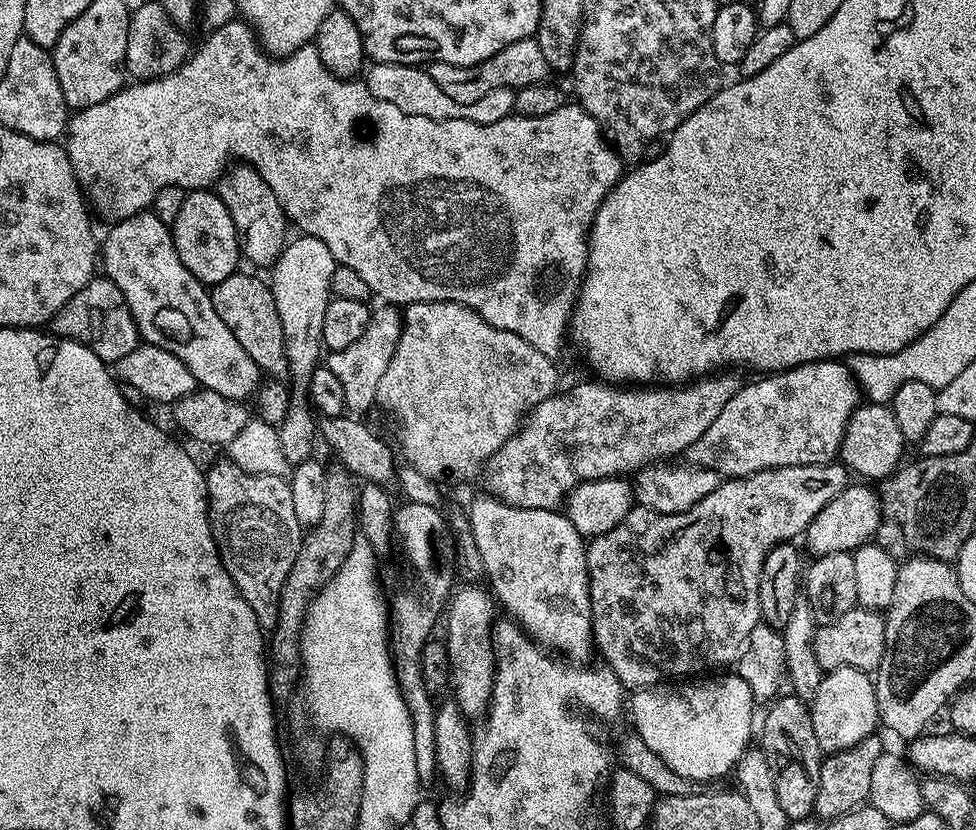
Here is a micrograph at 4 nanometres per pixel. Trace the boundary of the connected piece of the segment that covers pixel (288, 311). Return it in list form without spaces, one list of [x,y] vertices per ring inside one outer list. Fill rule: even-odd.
[[[303,234],[297,237],[297,240],[292,238],[285,243],[282,254],[272,265],[270,287],[274,294],[274,306],[278,306],[278,319],[282,322],[282,334],[286,342],[287,375],[292,376],[294,383],[306,386],[325,351],[322,322],[326,322],[326,306],[333,299],[330,278],[334,278],[334,270],[338,265],[330,250],[326,250],[318,238]]]

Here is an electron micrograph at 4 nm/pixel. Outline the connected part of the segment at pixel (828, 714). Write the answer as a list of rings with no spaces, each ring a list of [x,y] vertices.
[[[838,667],[825,671],[818,694],[810,704],[810,711],[818,746],[825,753],[845,752],[858,746],[858,742],[873,735],[880,724],[873,677],[857,668]]]

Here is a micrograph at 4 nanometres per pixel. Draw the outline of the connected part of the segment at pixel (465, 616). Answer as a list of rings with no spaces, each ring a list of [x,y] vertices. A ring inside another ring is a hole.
[[[461,583],[461,588],[451,593],[447,597],[446,605],[448,604],[448,613],[443,613],[442,616],[442,628],[444,624],[444,633],[442,633],[442,639],[446,650],[448,651],[448,661],[450,662],[450,670],[448,671],[448,678],[450,681],[450,696],[451,699],[455,700],[456,705],[460,707],[462,714],[465,718],[473,718],[472,716],[477,716],[477,718],[483,717],[488,711],[488,703],[492,701],[492,687],[494,686],[494,674],[496,673],[496,652],[492,649],[492,625],[494,623],[494,615],[492,616],[492,604],[494,608],[494,600],[490,595],[489,589],[487,587],[481,586],[479,583]]]

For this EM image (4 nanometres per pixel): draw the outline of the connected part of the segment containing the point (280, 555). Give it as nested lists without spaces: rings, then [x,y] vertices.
[[[228,458],[209,467],[204,481],[208,487],[208,517],[222,566],[254,610],[261,628],[271,630],[278,622],[280,595],[290,566],[294,566],[304,544],[302,526],[298,514],[294,514],[292,485],[282,477],[247,473]]]

